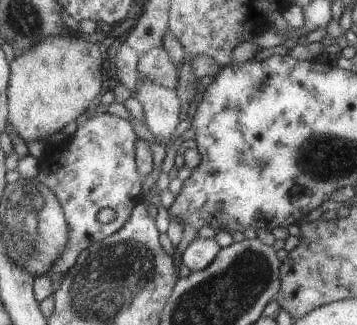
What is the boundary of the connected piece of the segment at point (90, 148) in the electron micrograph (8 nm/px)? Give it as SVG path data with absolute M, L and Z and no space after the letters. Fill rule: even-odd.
M85 111L76 123L77 130L69 144L63 146L62 151L59 148L47 152L47 169L43 154L35 179L35 182L41 182L53 190L63 206L69 228L69 242L65 244L63 254L55 260L49 276L55 273L65 275L83 250L121 230L129 221L133 208L143 201L143 179L136 166L137 140L140 138L131 122L109 113L87 116ZM107 207L115 211L116 217L109 224L103 224L97 215Z

